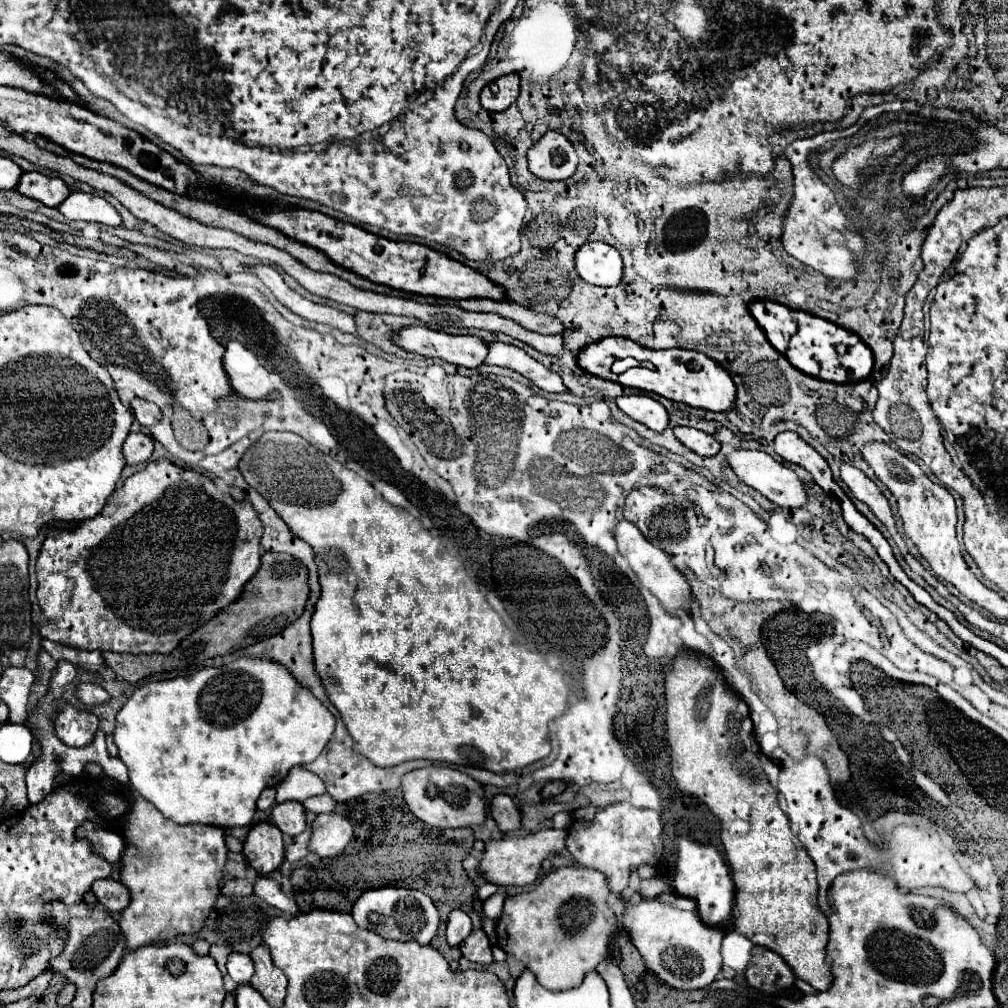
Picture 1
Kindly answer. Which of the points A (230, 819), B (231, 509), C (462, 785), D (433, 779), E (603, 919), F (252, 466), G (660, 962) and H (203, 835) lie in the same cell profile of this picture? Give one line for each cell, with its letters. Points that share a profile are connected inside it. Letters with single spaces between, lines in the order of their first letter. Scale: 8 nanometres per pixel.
A
B
C D
E
F
G
H

